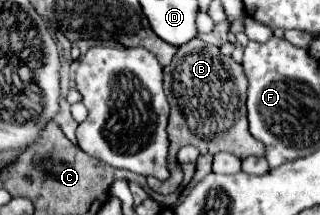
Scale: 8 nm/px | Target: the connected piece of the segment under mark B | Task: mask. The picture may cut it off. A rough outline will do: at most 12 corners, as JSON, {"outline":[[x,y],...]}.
{"outline":[[199,37],[163,67],[173,193],[177,151],[263,157],[243,65]]}

